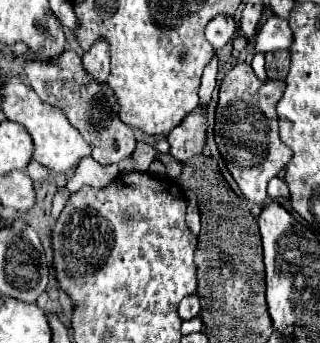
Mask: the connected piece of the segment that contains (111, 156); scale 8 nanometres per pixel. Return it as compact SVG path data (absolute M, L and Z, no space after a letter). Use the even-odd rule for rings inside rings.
M64 51L60 57L48 61L36 59L28 63L24 71L36 95L44 103L62 109L70 123L80 129L82 137L90 143L92 157L96 161L100 161L102 165L110 165L132 155L136 139L132 129L118 117L118 99L114 97L114 91L108 83L98 83L92 79L92 75L82 65L82 57L76 51Z

